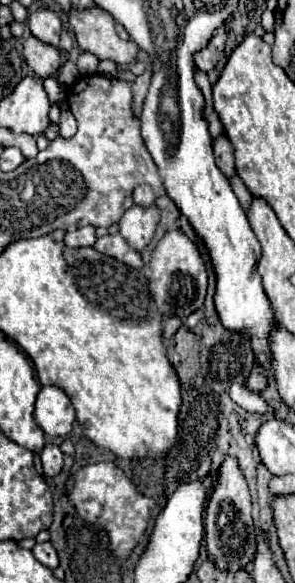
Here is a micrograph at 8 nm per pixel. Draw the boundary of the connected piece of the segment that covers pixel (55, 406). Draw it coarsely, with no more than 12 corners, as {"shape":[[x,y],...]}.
{"shape":[[43,387],[35,421],[51,437],[67,437],[75,409],[57,387]]}

